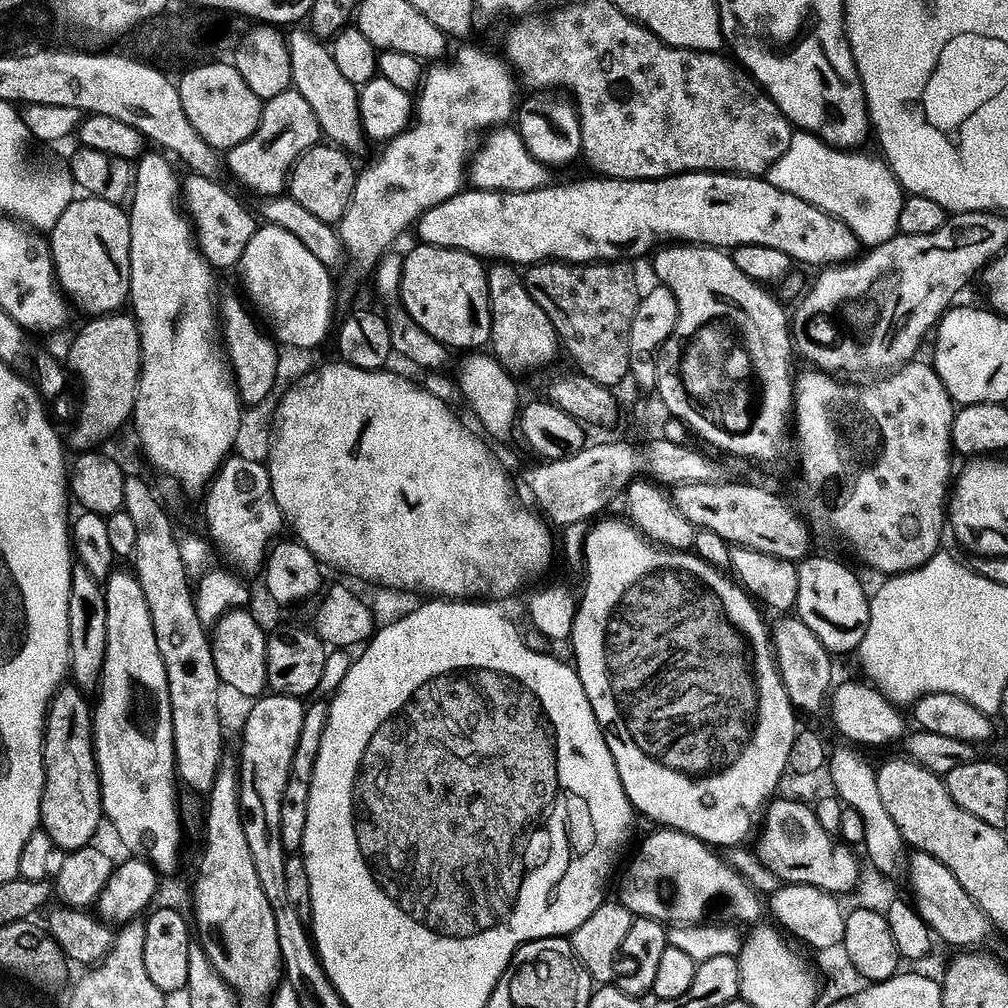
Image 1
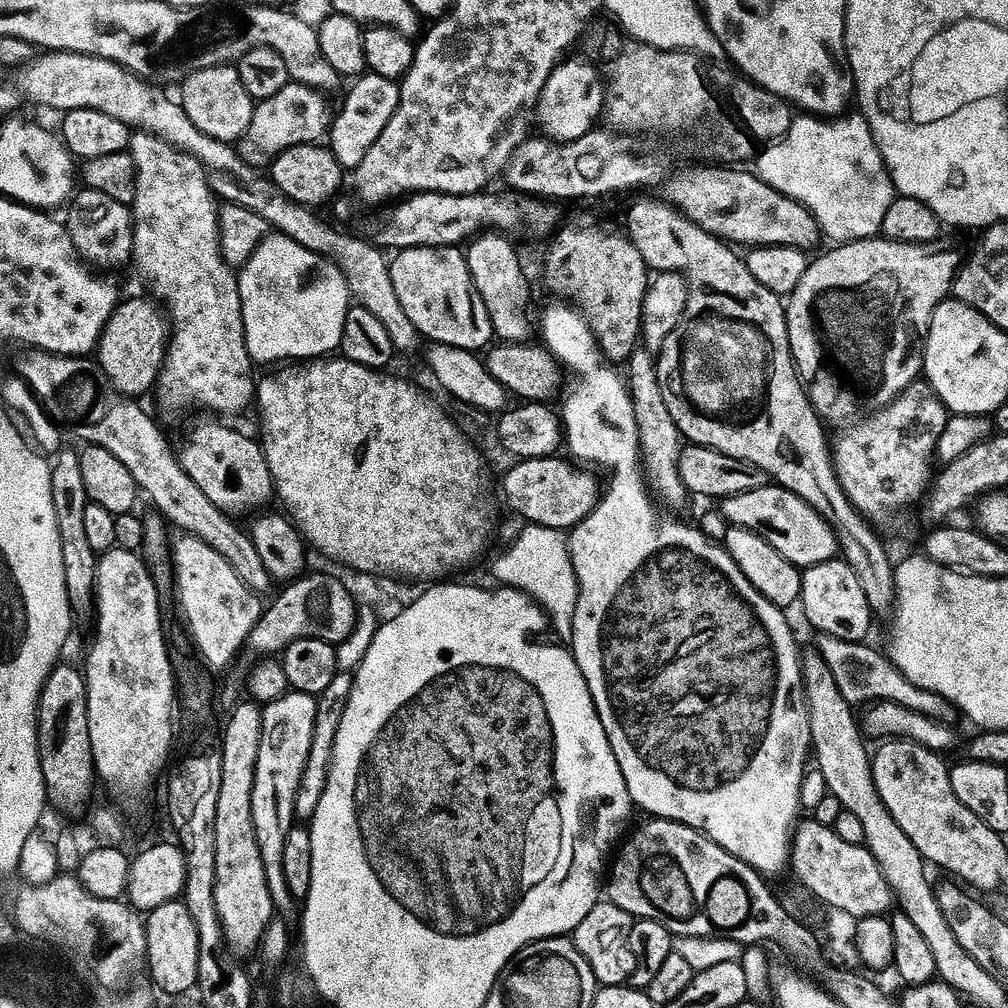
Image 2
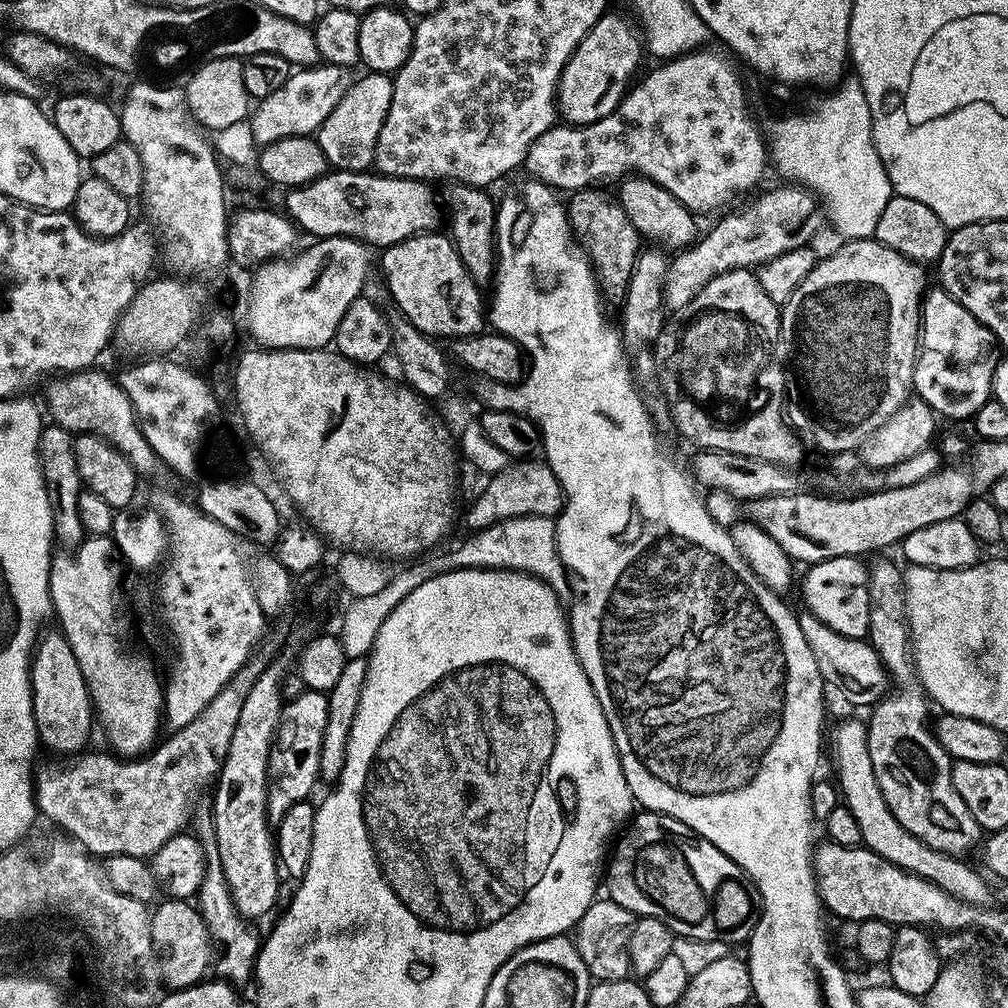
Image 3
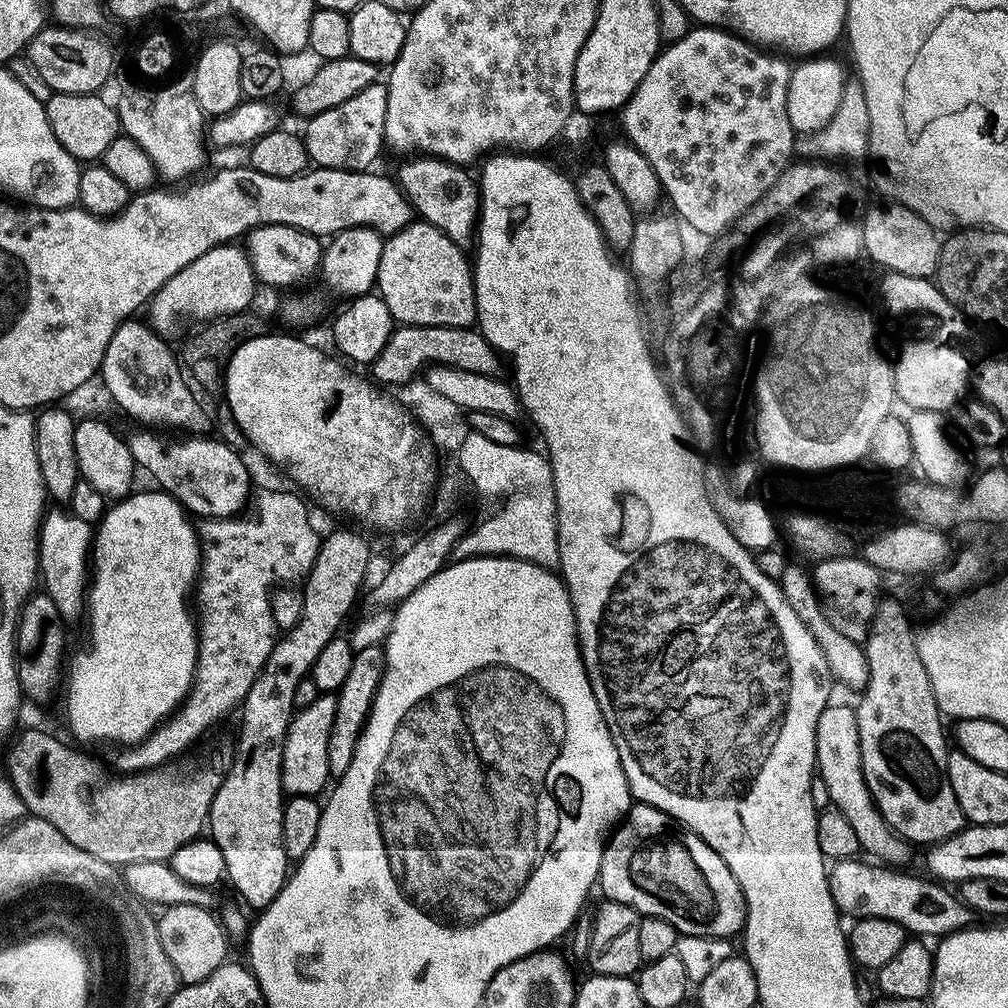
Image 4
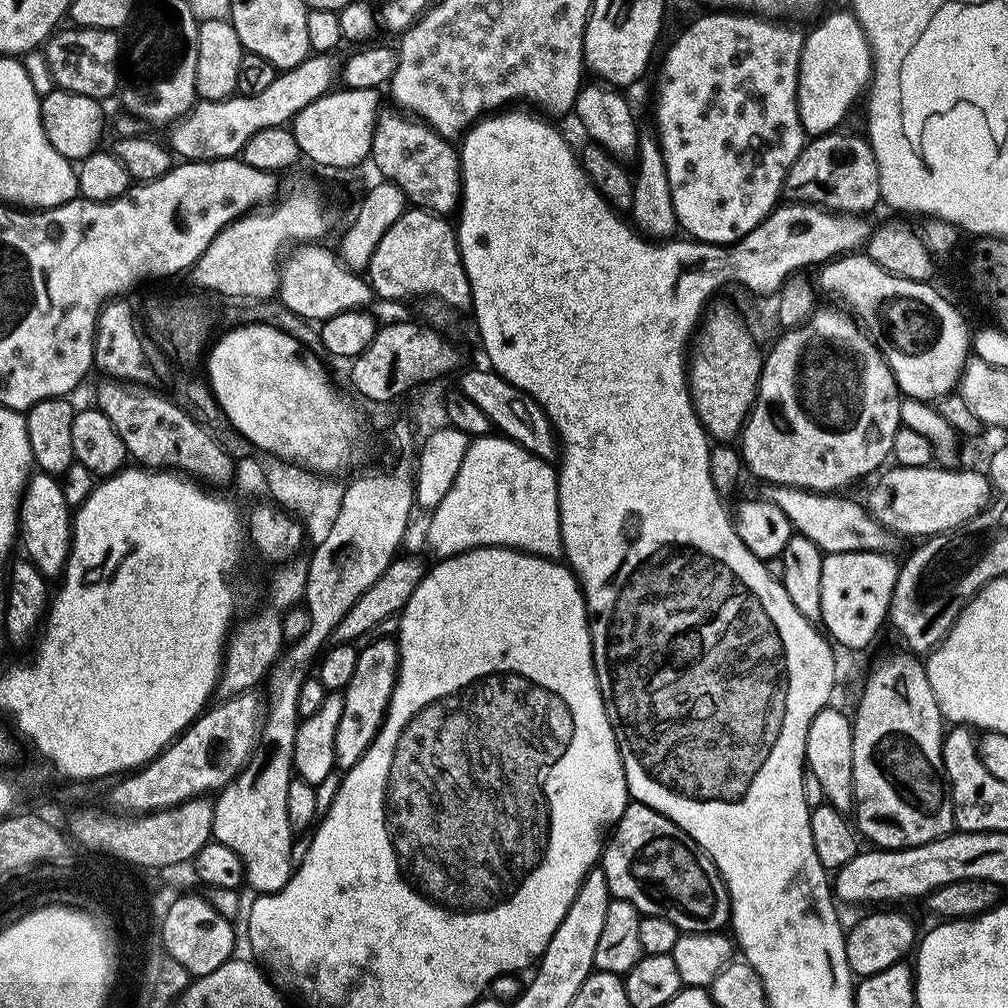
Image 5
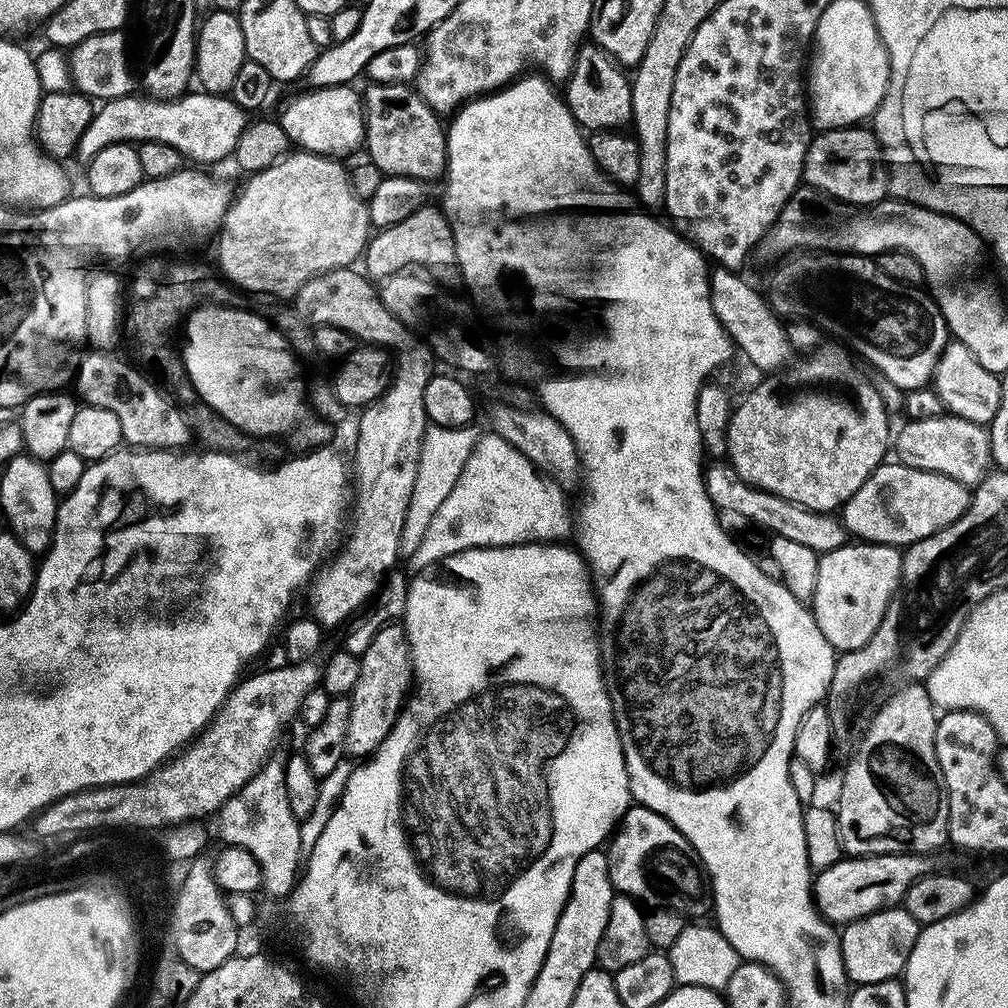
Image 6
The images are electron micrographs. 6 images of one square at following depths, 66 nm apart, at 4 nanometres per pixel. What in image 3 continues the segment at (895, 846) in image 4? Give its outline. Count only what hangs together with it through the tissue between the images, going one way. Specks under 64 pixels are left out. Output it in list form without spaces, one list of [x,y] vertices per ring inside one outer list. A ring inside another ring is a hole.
[[[844,720],[837,726],[836,730],[831,731],[830,744],[832,740],[832,754],[836,762],[836,776],[840,779],[840,792],[844,795],[843,803],[850,810],[850,814],[858,820],[858,827],[862,830],[862,838],[864,839],[863,847],[870,849],[874,854],[878,854],[886,862],[890,862],[894,866],[898,866],[903,872],[908,872],[912,876],[917,876],[923,880],[928,880],[931,884],[936,884],[946,894],[950,894],[954,898],[958,898],[962,902],[966,902],[970,906],[978,906],[979,908],[991,908],[997,903],[998,896],[990,885],[984,881],[985,873],[983,871],[975,872],[968,865],[963,864],[963,859],[955,856],[948,856],[944,852],[934,850],[930,846],[926,846],[926,842],[922,842],[918,838],[914,838],[914,834],[910,834],[902,825],[894,818],[894,814],[890,810],[890,806],[886,802],[886,798],[882,794],[882,790],[878,786],[878,778],[874,774],[874,762],[870,762],[870,746],[868,745],[868,729],[865,721],[860,720]]]

